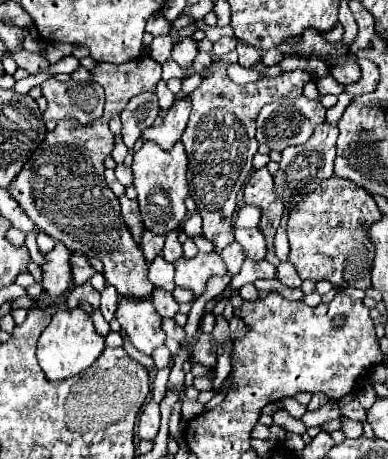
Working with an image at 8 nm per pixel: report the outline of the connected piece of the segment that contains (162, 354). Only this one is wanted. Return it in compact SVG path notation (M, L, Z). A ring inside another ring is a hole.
M165 345L157 347L151 357L153 357L157 369L165 369L165 367L169 367L169 363L171 363L171 353L169 353L169 349L167 349Z

